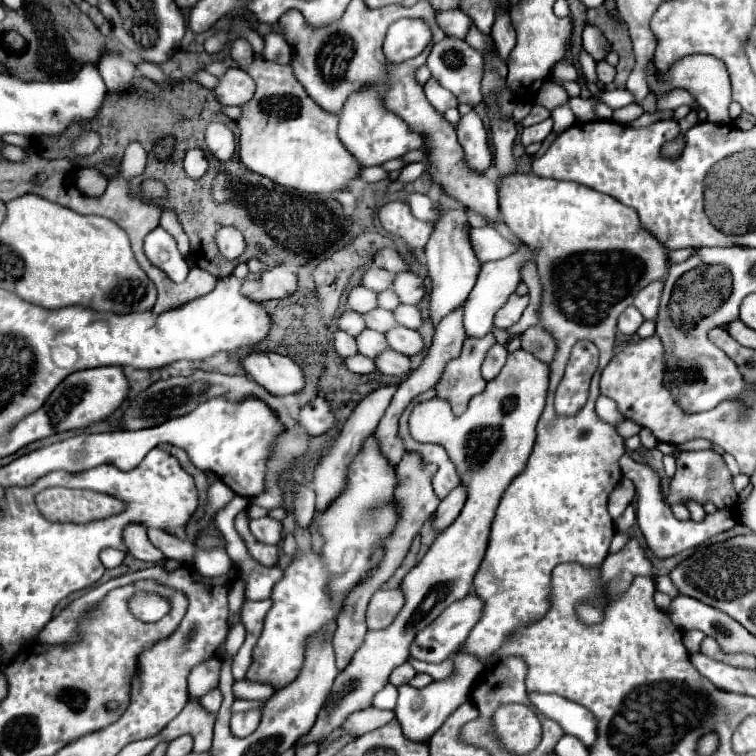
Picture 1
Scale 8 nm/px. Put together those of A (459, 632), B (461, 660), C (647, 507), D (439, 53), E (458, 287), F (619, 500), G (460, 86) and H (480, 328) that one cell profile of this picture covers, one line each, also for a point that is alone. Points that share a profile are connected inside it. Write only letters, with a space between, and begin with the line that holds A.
A
B
C
D G
E
F
H

